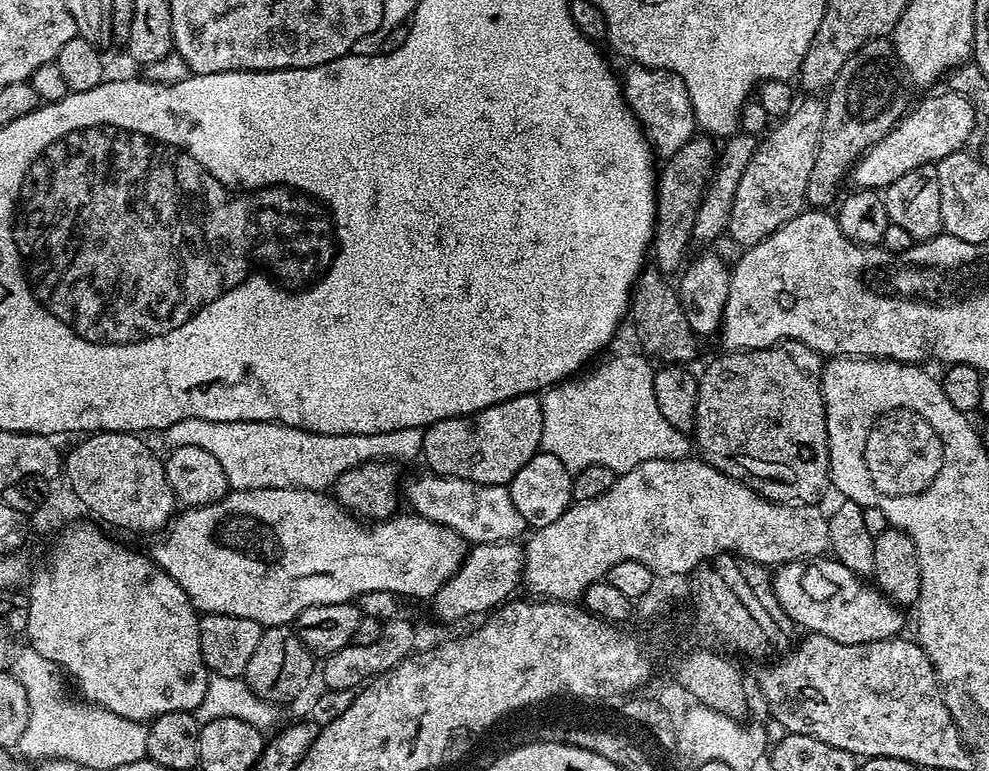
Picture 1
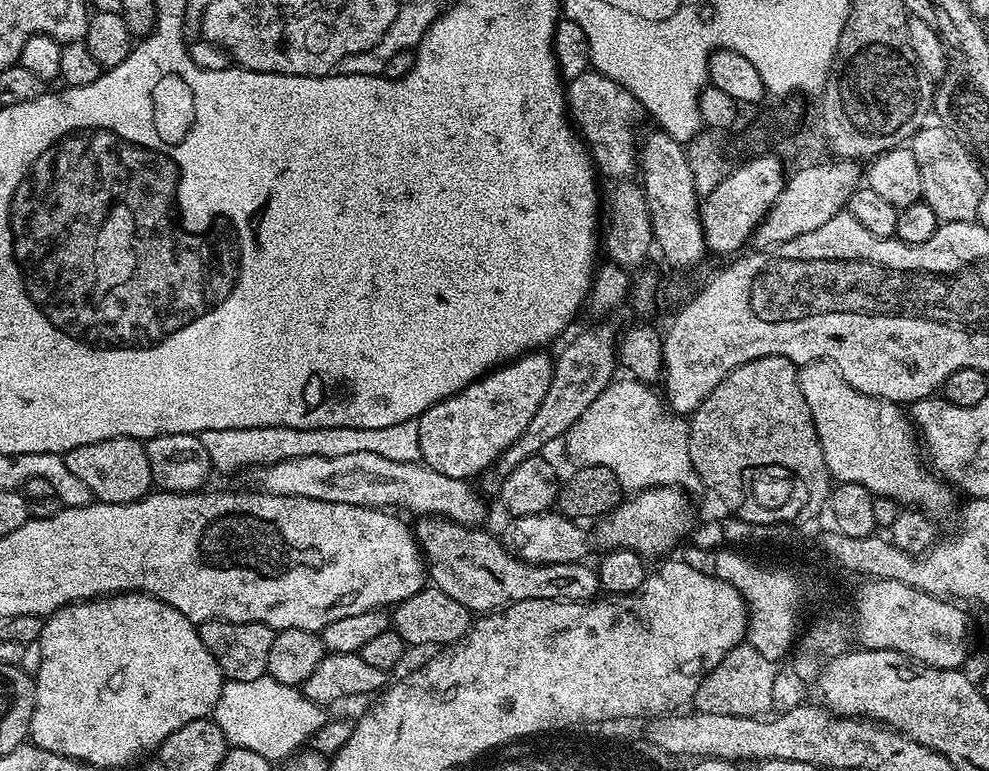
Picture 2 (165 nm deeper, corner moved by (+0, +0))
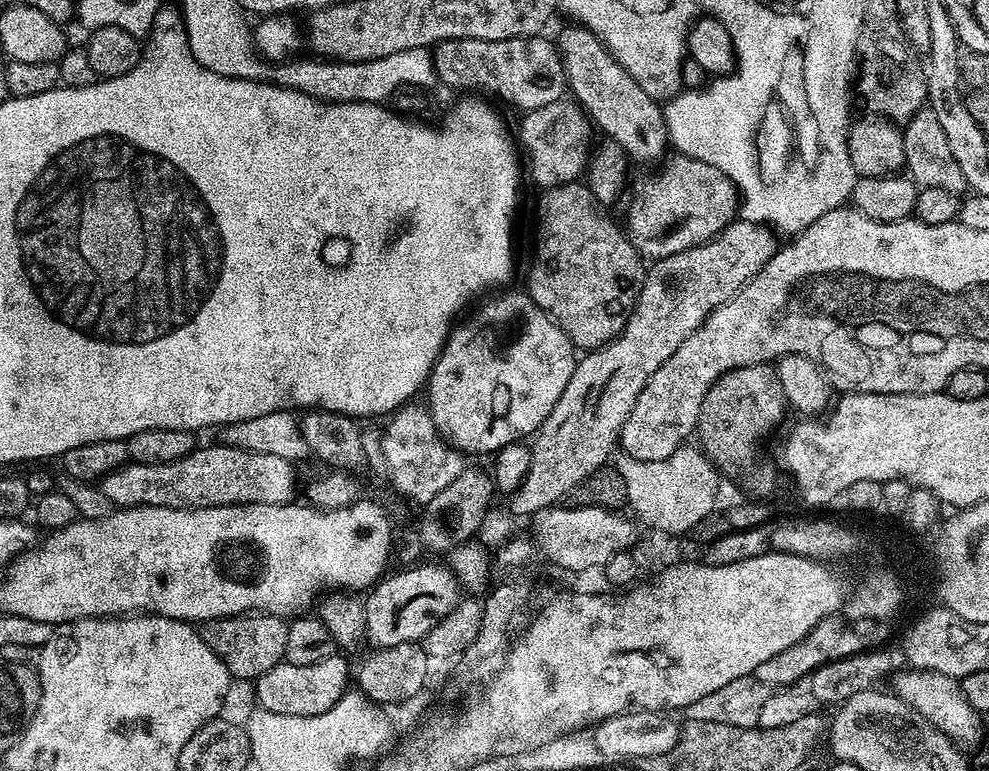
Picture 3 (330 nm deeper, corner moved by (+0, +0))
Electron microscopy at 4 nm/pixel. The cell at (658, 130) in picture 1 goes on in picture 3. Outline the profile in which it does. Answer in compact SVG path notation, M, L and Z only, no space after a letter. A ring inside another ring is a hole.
M565 98L527 112L521 119L516 136L519 145L522 144L526 150L530 162L530 168L526 172L527 175L529 172L531 180L541 189L575 183L585 173L590 155L592 123L587 112L575 99Z

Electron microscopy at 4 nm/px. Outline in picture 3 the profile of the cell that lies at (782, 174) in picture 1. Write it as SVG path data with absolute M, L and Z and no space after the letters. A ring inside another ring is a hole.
M679 154L669 155L663 164L664 168L642 177L633 186L632 201L628 204L627 235L641 257L652 262L666 258L670 254L682 254L682 250L690 250L694 246L713 240L738 216L737 189L726 174L715 169L714 166L707 165L706 162L698 161L697 158Z

